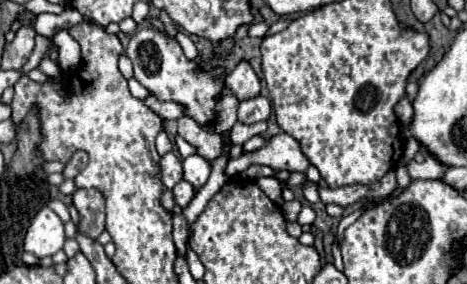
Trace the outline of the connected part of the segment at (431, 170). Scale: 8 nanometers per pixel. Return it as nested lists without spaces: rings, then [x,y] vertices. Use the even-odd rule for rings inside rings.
[[[427,155],[425,163],[419,163],[417,167],[407,167],[411,179],[439,179],[443,171],[445,167],[433,155]]]

